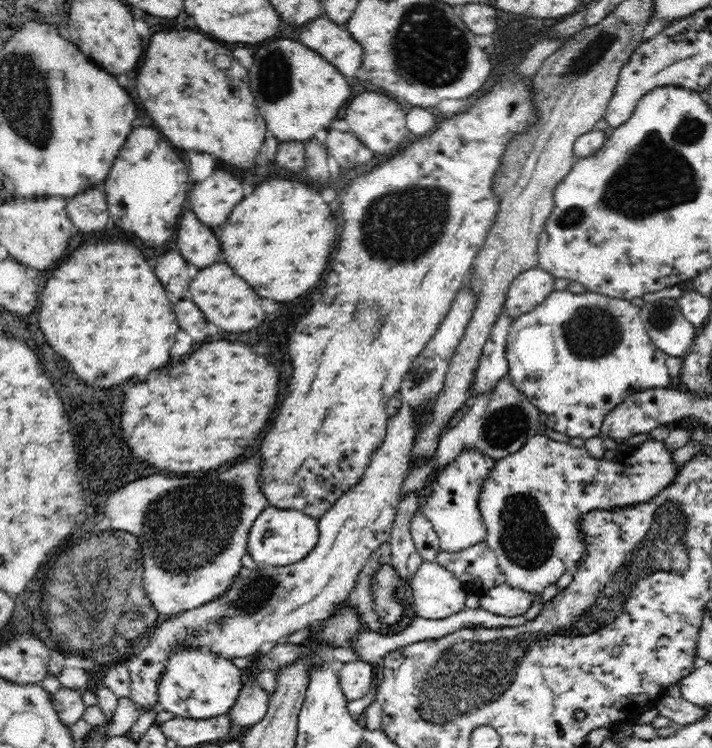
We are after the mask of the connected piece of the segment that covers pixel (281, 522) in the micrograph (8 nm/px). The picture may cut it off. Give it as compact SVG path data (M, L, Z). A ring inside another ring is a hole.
M270 505L262 510L249 531L248 550L261 566L285 567L302 560L316 546L319 539L317 519L301 510L279 509Z

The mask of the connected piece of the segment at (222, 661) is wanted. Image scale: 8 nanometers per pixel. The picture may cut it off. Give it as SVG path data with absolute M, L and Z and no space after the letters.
M176 646L166 658L163 673L156 685L157 706L159 710L172 712L176 717L194 718L195 720L226 715L241 691L242 677L244 677L244 671L238 669L228 658L223 658L202 646Z

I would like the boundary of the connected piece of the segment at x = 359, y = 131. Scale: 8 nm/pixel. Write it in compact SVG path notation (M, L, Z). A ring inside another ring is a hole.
M362 92L350 100L344 112L344 120L350 127L349 132L354 133L358 140L362 141L370 150L374 152L392 152L396 150L402 142L411 138L411 133L406 125L406 105L400 105L390 96L380 94L380 92Z

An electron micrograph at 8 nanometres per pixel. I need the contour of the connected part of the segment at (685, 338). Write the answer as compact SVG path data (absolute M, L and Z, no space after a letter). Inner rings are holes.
M676 300L646 303L640 309L640 318L653 344L668 357L681 357L693 345L696 326L681 314Z

